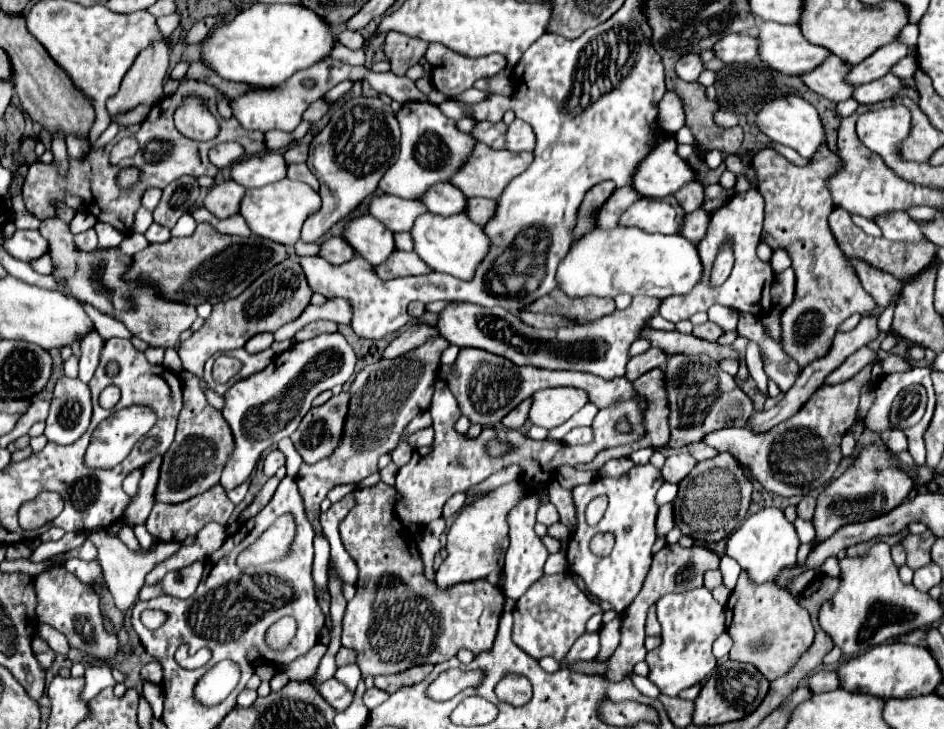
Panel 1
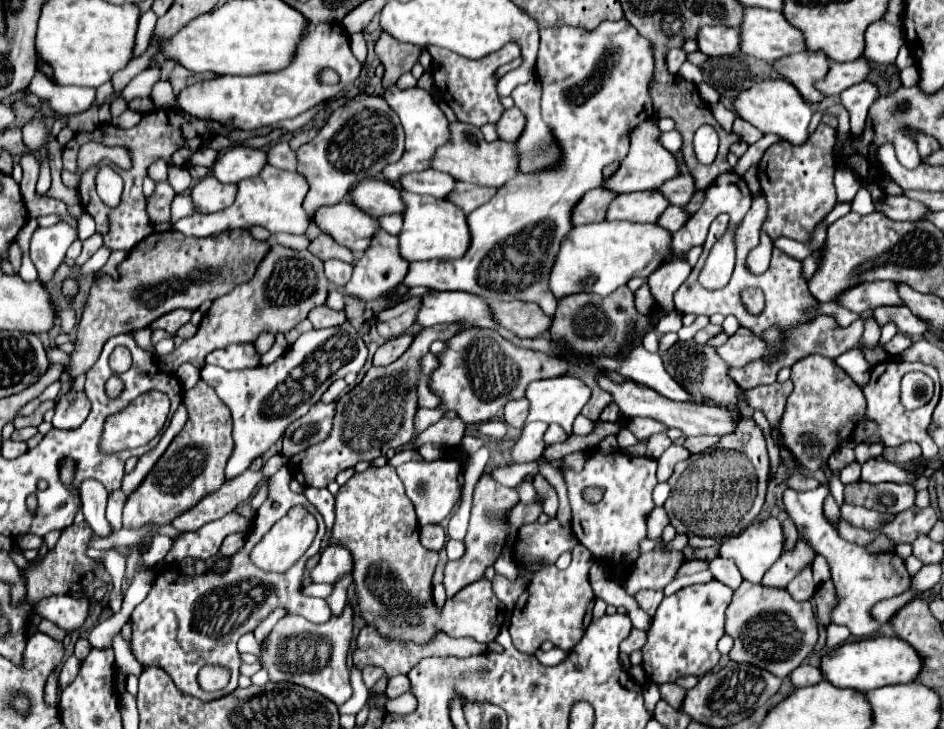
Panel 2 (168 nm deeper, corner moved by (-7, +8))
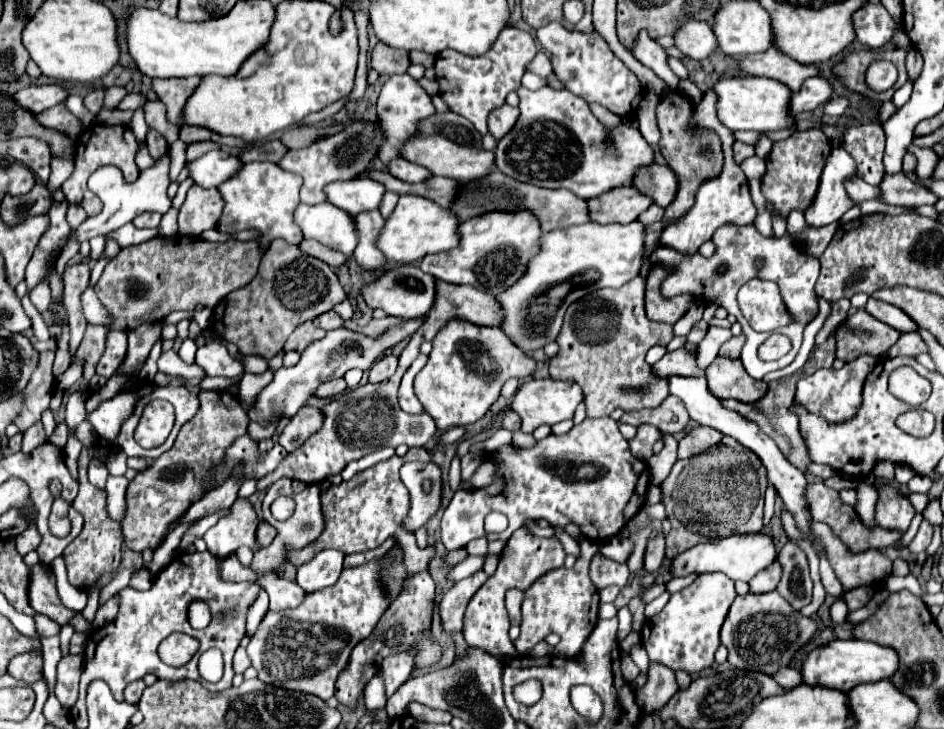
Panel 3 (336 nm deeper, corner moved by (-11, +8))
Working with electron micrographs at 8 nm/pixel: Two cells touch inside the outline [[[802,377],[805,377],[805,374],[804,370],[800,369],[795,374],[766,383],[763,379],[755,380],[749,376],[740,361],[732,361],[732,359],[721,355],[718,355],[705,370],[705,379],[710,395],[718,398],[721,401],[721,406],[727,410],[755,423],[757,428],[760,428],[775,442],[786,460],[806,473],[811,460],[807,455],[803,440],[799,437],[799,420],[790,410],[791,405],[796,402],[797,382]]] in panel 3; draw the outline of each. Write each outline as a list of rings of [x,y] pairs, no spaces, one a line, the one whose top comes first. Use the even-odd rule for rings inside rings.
[[[718,355],[705,370],[705,379],[710,395],[718,398],[738,400],[745,404],[758,403],[769,388],[769,383],[749,376],[740,361]]]
[[[800,369],[795,374],[785,376],[779,380],[770,381],[766,395],[761,400],[758,400],[758,403],[745,404],[738,402],[738,400],[724,399],[721,400],[721,406],[746,418],[746,420],[750,420],[751,423],[755,423],[757,428],[760,428],[762,432],[765,432],[775,442],[786,460],[789,460],[793,466],[796,466],[796,468],[806,473],[808,466],[811,464],[811,460],[807,455],[803,440],[799,437],[799,420],[796,419],[790,410],[791,405],[796,402],[797,382],[802,377],[805,377],[805,374],[804,370]]]

